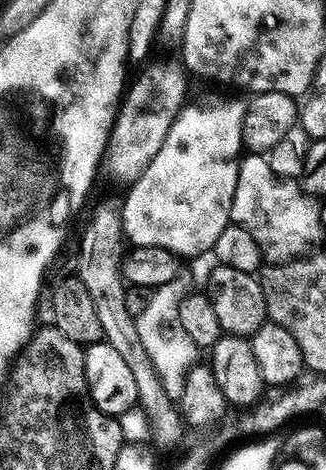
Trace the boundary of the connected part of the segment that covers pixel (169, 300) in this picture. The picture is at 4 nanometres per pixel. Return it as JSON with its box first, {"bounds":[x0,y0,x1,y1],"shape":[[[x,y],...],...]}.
{"bounds":[136,269,199,399],"shape":[[[183,269],[175,279],[171,279],[170,283],[161,284],[159,288],[152,290],[149,302],[136,318],[141,342],[158,371],[167,395],[172,399],[181,397],[185,377],[196,364],[199,356],[197,345],[188,336],[180,319],[181,305],[191,295],[194,287],[192,275],[187,269]]]}

